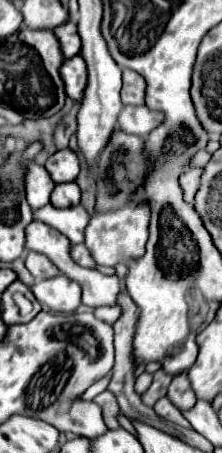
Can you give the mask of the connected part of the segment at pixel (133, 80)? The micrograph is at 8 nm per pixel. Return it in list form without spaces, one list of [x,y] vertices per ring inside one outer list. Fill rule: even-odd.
[[[123,69],[123,89],[121,89],[123,105],[145,105],[145,91],[147,91],[145,79],[135,71]]]

